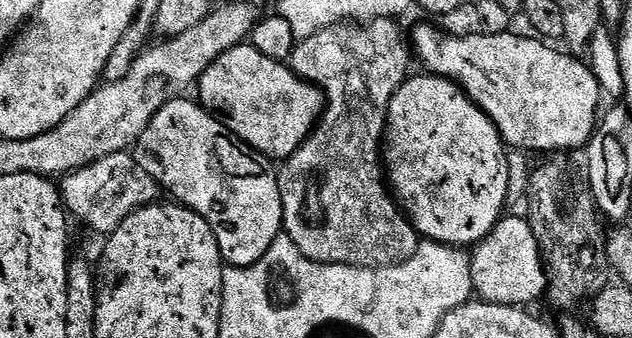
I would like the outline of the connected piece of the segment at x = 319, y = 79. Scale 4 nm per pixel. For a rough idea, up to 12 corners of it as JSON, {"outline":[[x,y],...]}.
{"outline":[[394,18],[322,27],[289,66],[325,106],[287,175],[320,175],[302,255],[397,266],[418,249],[385,182],[405,81]]}

